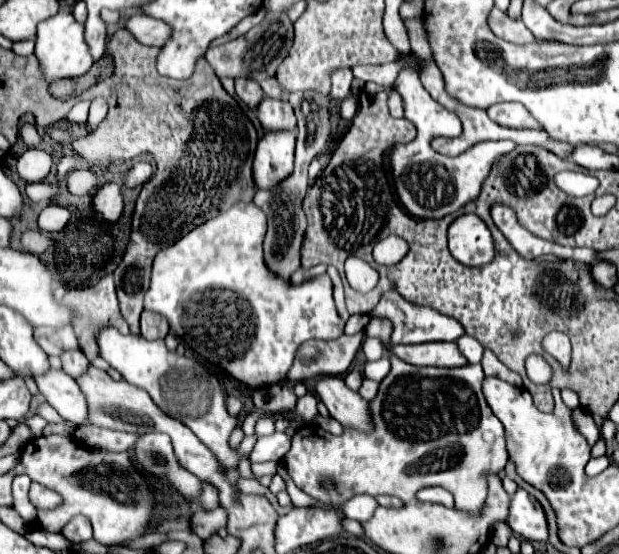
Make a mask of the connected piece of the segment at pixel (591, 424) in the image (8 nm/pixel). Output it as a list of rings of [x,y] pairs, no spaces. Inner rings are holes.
[[[577,407],[571,411],[571,419],[573,419],[573,425],[575,429],[587,439],[589,445],[595,445],[595,441],[599,439],[599,429],[591,417],[591,413],[583,407]]]

